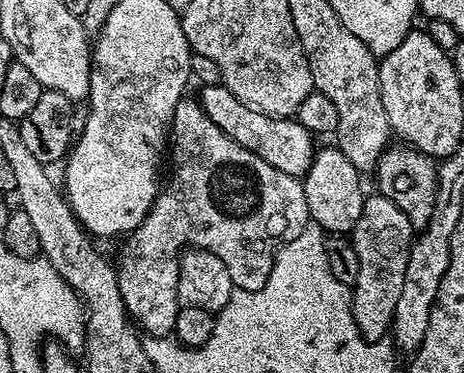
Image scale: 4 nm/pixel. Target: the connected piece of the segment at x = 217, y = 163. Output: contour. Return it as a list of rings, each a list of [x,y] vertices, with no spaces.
[[[183,97],[173,112],[169,131],[169,162],[170,158],[171,179],[156,194],[151,210],[141,220],[139,227],[126,235],[124,242],[127,243],[117,261],[121,300],[134,325],[147,336],[167,336],[174,331],[181,305],[177,296],[178,257],[184,248],[209,251],[221,259],[221,264],[229,268],[233,278],[246,274],[247,262],[256,262],[259,265],[256,287],[266,289],[269,272],[273,272],[275,251],[284,242],[291,242],[293,236],[297,236],[309,224],[302,181],[273,168],[273,164],[265,164],[261,156],[249,148],[241,148],[237,140],[229,140],[229,136],[225,136],[225,132],[221,132],[221,128],[217,128],[209,116],[205,116],[203,105],[194,97]]]

